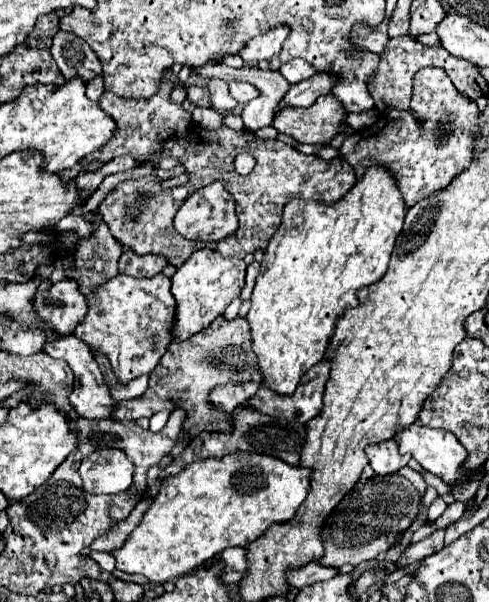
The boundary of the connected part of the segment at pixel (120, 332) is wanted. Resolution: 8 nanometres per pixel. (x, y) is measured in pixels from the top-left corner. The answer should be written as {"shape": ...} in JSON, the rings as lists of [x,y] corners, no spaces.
{"shape":[[[163,273],[153,279],[133,279],[127,275],[117,275],[115,279],[103,283],[103,289],[95,297],[87,297],[89,313],[73,331],[91,349],[105,353],[111,367],[121,383],[131,381],[143,373],[151,373],[167,345],[171,343],[171,329],[175,321],[175,297],[171,293],[171,281]]]}

